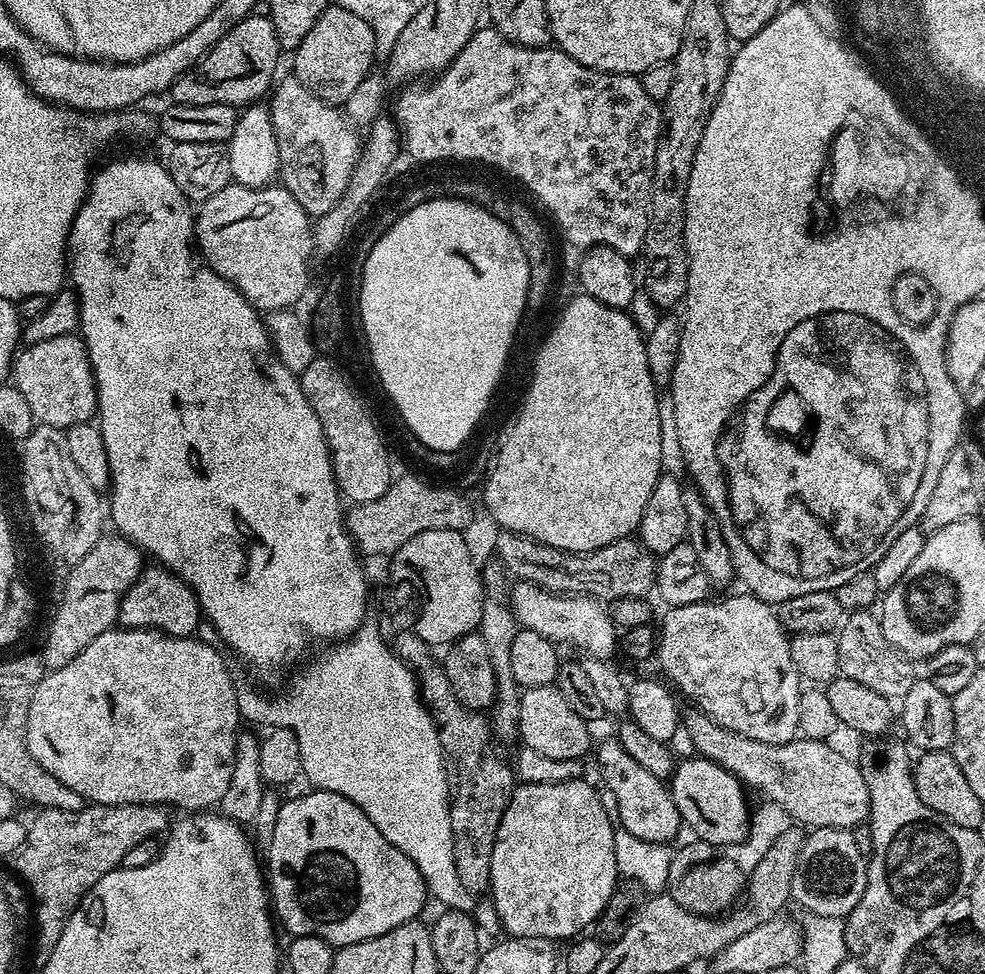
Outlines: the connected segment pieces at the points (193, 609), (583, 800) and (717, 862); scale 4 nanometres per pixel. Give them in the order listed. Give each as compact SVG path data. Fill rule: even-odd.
M148 566L130 590L124 592L118 620L126 628L155 628L167 636L195 637L196 627L202 624L202 613L194 590L181 576L175 576L163 566Z
M581 778L566 782L554 782L553 784L520 784L513 787L512 797L506 806L506 814L502 814L502 822L498 822L498 834L494 838L494 858L490 858L490 899L494 902L500 915L501 929L509 937L545 942L571 941L585 931L583 928L587 924L588 927L595 925L610 898L610 894L614 894L614 886L618 879L615 862L615 834L617 829L614 827L614 821L607 816L606 810L602 808L602 802L599 801L599 791L596 788L592 789L586 781L587 779Z
M695 838L689 841L671 853L667 895L672 896L682 910L690 910L699 916L719 916L741 899L746 888L745 869L743 872L730 857L723 856L717 845Z

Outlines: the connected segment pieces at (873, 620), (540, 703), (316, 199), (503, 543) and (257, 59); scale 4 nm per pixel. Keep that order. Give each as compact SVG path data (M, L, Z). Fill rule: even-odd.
M865 610L853 612L845 619L838 629L839 675L854 678L854 682L862 682L862 686L870 686L870 690L878 690L888 700L899 702L910 691L910 686L918 678L913 661L905 658L901 653L886 642L886 634L882 634L879 615L875 611Z
M555 684L534 686L521 691L520 709L518 710L518 736L519 739L524 739L522 741L523 747L538 750L538 754L542 754L546 758L566 758L567 760L583 761L585 759L584 755L587 752L589 755L594 744L594 739L592 740L591 734L588 733L588 728L590 728L589 721L578 718L578 714L574 714L573 708L566 703L566 698L562 698L562 694Z
M288 74L285 80L280 78L275 81L266 107L272 116L274 138L278 142L279 179L282 181L282 187L290 194L294 194L298 206L302 206L302 210L306 210L309 217L324 216L342 199L352 172L356 169L356 160L360 157L362 147L361 137L356 137L359 136L357 129L348 123L337 105L328 104L322 98L310 94L310 90L306 90L306 86L302 86L302 82L298 82L292 74Z
M500 530L494 556L508 571L509 577L517 581L525 580L547 592L587 594L601 602L635 596L647 597L656 583L657 557L636 538L619 540L593 552L563 552L517 532Z
M264 14L247 16L238 22L238 26L234 26L234 30L230 30L230 34L222 34L222 38L218 38L216 45L193 68L173 82L171 103L182 106L221 104L243 110L269 95L278 76L276 67L280 64L280 55L282 49L271 19Z

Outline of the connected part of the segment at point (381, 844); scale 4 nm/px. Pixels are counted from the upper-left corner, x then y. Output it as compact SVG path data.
M307 791L301 796L294 797L293 800L285 799L281 803L278 810L278 822L274 827L274 842L271 843L271 849L266 857L266 880L270 885L270 900L274 905L274 916L279 927L281 929L284 927L288 931L289 937L317 936L336 948L345 948L347 944L357 944L363 940L378 938L398 926L413 923L419 917L416 915L423 910L424 903L429 903L430 900L428 887L424 884L418 866L414 866L414 862L410 862L410 858L406 858L406 854L402 854L402 850L398 850L398 846L386 842L386 838L382 838L382 834L378 834L378 826L374 826L374 822L370 822L370 818L366 818L366 814L362 814L362 810L358 810L358 806L354 806L354 802L350 802L350 798L342 798L342 794L333 792Z

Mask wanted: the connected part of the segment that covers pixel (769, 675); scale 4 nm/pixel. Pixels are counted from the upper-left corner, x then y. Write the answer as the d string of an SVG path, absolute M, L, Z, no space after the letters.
M743 595L728 596L725 600L713 599L703 604L669 607L664 621L658 624L654 660L660 663L661 670L669 676L667 679L675 685L681 697L689 696L699 711L714 717L726 726L726 730L758 742L785 744L797 739L800 730L798 698L802 691L802 678L794 666L794 658L790 658L790 636L780 625L777 609L756 596Z

